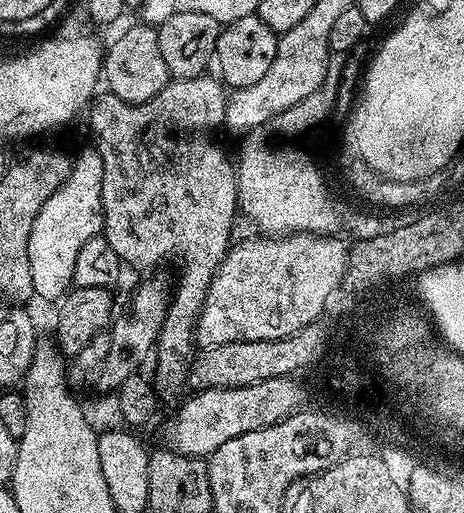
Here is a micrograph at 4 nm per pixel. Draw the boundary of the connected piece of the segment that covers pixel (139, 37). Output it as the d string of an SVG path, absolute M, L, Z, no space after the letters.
M136 22L126 30L122 36L113 40L113 45L106 47L103 52L103 84L110 92L114 92L123 102L142 104L163 86L170 82L170 74L167 70L167 62L163 62L163 53L159 51L159 38L157 28L152 24Z

